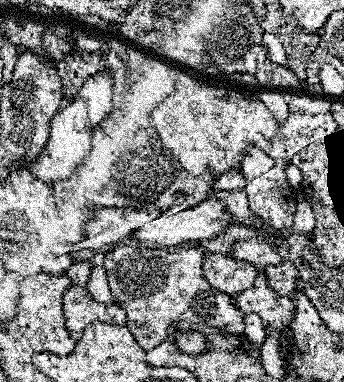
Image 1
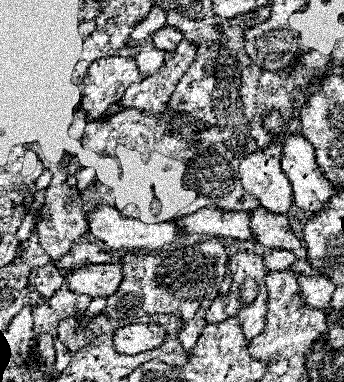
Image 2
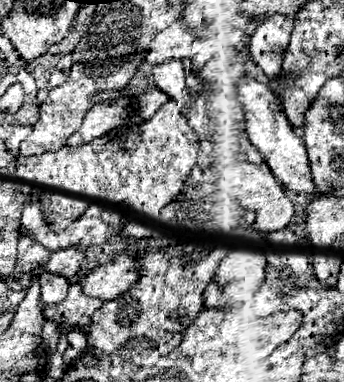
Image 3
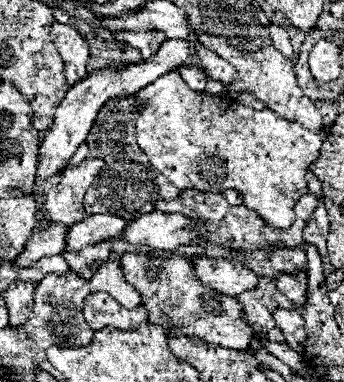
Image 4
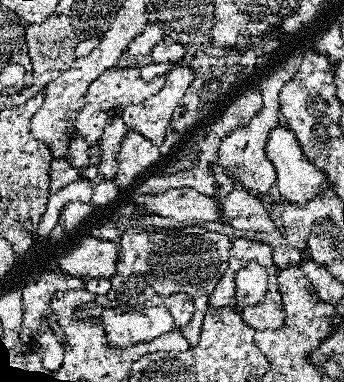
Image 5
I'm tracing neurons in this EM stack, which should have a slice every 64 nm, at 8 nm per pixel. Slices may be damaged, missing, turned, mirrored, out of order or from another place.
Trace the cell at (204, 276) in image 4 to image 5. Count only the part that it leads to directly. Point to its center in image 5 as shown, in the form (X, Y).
(82, 255)

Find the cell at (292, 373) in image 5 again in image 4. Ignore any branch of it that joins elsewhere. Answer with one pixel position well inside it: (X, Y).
(56, 319)

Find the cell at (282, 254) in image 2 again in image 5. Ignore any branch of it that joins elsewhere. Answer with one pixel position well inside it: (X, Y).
(283, 256)

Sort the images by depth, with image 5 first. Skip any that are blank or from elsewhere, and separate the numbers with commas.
5, 2, 1, 3, 4

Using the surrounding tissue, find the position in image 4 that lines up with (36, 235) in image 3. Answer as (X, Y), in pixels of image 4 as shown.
(308, 225)

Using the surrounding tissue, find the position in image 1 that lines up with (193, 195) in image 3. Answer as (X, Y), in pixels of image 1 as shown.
(157, 162)

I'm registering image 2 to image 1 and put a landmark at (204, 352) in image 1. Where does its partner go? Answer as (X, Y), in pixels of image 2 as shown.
(126, 346)

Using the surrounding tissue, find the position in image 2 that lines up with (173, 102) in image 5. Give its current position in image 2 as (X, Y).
(173, 85)

